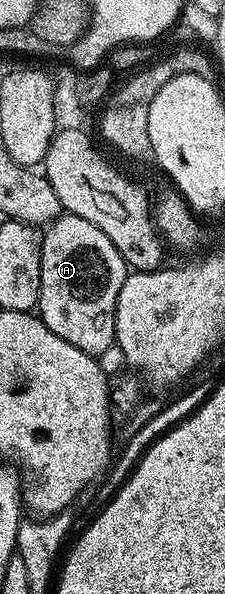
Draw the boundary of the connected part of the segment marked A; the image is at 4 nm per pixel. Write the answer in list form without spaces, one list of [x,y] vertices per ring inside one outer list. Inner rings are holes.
[[[66,213],[51,221],[42,235],[42,266],[40,267],[40,299],[36,310],[37,316],[48,327],[48,331],[56,331],[64,343],[72,343],[72,347],[80,347],[80,351],[91,355],[99,355],[116,344],[114,335],[114,316],[116,315],[116,299],[120,295],[120,287],[128,272],[126,261],[112,247],[112,239],[96,227],[96,223],[88,223],[88,219],[80,219],[76,215]]]

